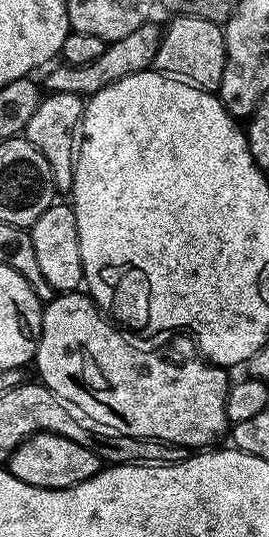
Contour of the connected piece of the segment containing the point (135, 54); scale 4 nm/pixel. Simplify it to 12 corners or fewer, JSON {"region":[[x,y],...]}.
{"region":[[162,26],[108,42],[90,65],[50,64],[49,93],[92,95],[156,62]]}

